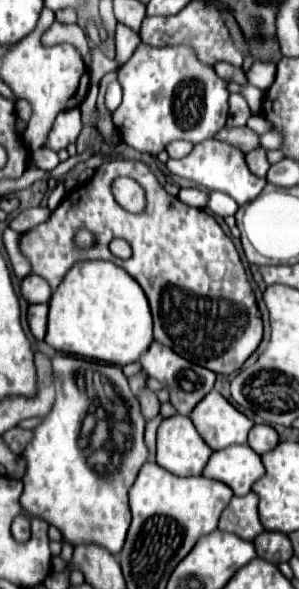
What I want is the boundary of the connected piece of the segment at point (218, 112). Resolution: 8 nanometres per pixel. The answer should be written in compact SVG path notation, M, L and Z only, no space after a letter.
M140 44L134 56L120 68L118 82L124 98L110 118L122 140L140 152L156 156L172 140L200 144L220 132L226 124L230 96L226 82L212 66L198 62L194 52L186 46L152 48Z

